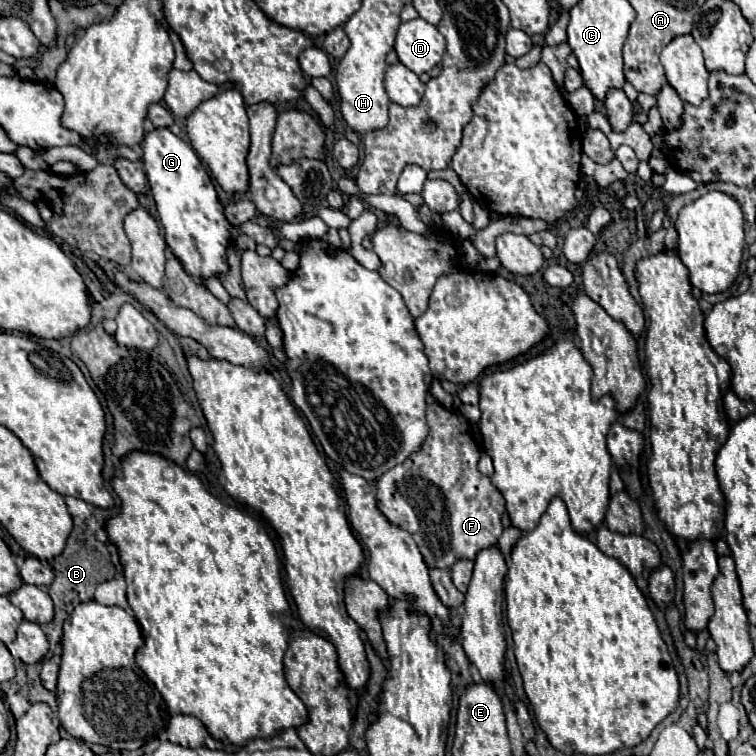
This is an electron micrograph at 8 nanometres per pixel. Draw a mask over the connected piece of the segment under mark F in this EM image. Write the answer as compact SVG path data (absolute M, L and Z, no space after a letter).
M432 403L426 411L430 433L422 447L412 453L402 465L396 465L388 473L384 473L376 483L376 499L380 511L388 517L390 523L404 527L412 533L420 553L428 567L448 569L456 559L474 559L480 547L492 547L502 533L502 513L506 511L506 501L502 493L492 485L492 481L478 471L480 447L476 445L470 425L458 413L448 411L440 403Z

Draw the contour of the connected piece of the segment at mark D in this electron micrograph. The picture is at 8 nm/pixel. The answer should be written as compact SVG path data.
M418 17L400 25L394 49L398 61L416 75L420 75L442 61L446 41L434 25Z

